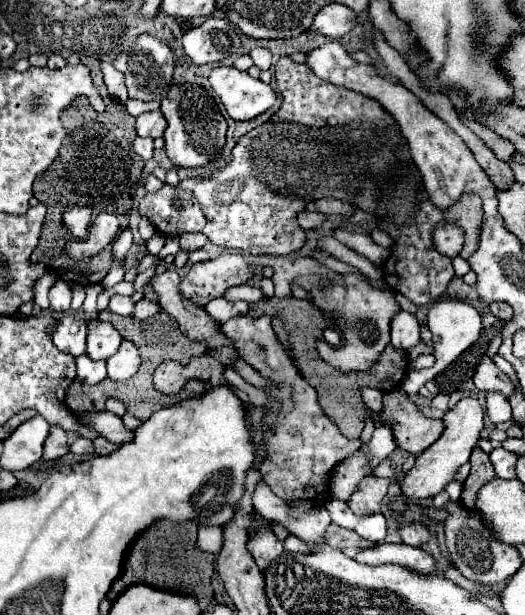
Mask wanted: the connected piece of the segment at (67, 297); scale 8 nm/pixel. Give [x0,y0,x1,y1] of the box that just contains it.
[49,280,71,314]

